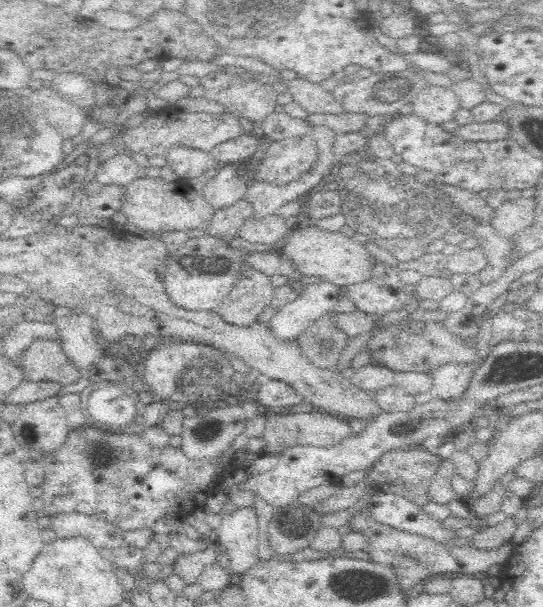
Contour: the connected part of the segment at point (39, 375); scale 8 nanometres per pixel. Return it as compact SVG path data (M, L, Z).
M34 339L17 358L22 359L20 366L26 379L54 381L64 387L85 376L61 349L58 340Z

